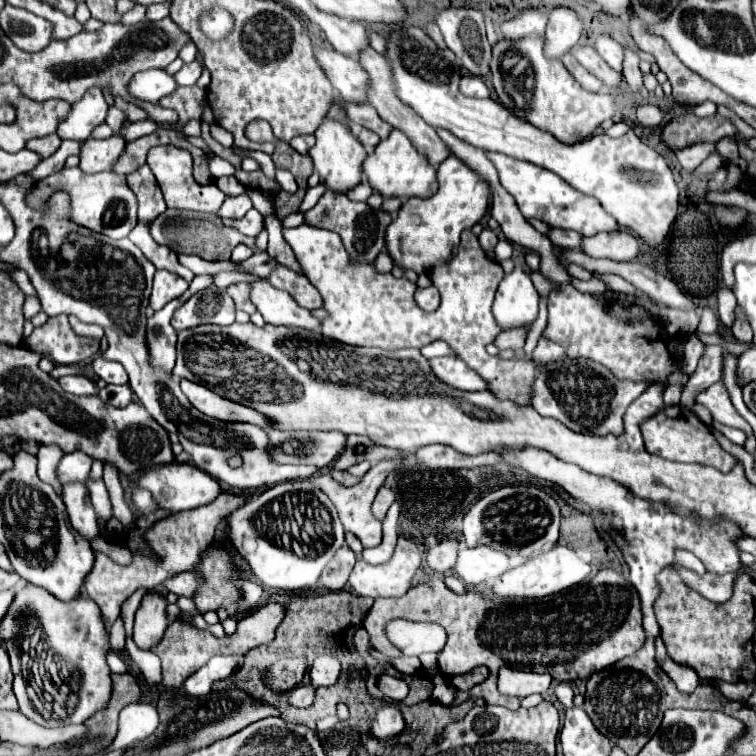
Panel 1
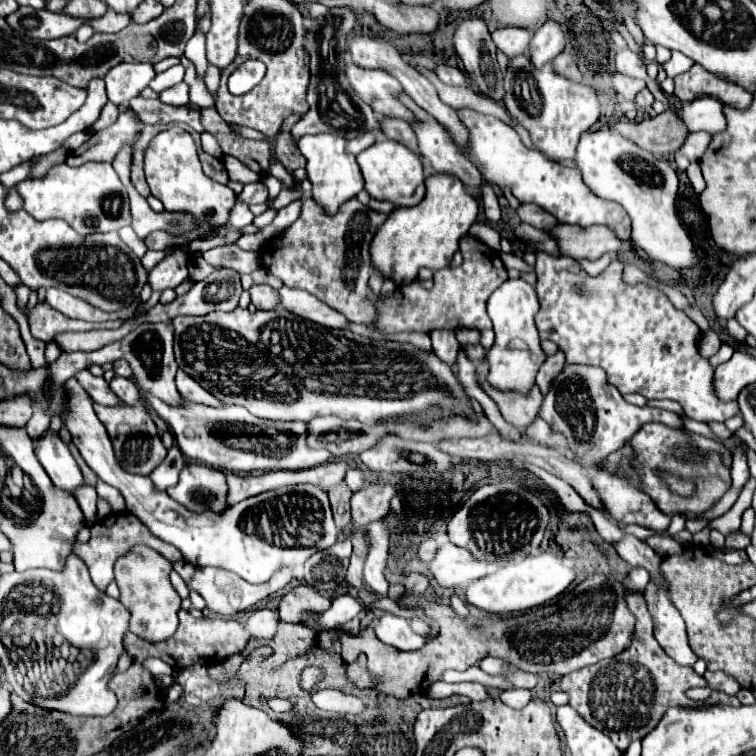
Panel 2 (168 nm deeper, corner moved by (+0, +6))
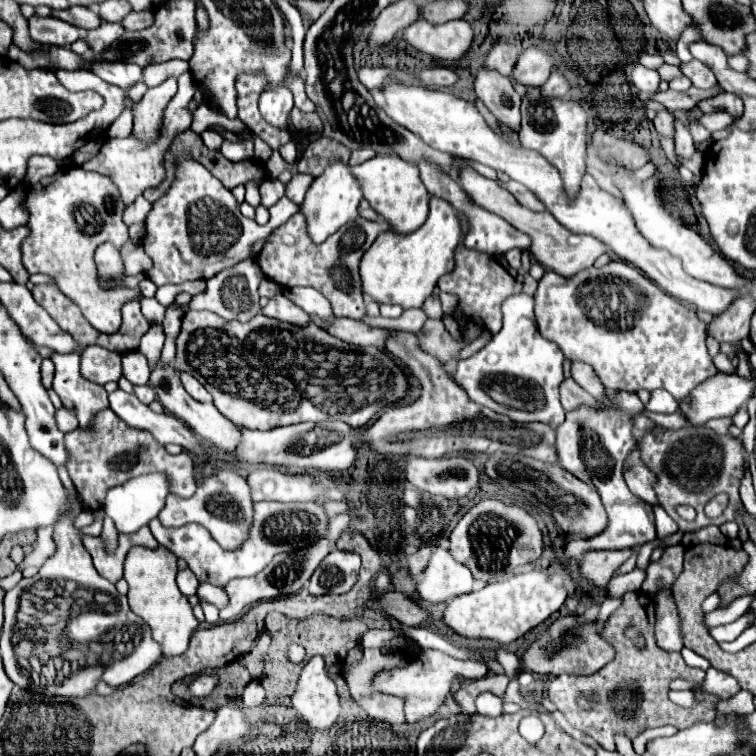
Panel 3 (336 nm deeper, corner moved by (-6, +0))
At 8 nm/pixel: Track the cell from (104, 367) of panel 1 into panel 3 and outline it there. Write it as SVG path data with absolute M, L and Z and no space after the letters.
M140 352L124 354L122 368L124 368L124 378L128 378L132 384L148 384L150 368L148 368L144 354L140 354Z

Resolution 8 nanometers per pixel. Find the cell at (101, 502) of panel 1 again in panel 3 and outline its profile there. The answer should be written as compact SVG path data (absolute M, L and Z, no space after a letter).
M104 518L104 526L102 526L102 540L106 544L106 550L116 550L116 542L118 542L118 532L114 528L114 522L110 518Z

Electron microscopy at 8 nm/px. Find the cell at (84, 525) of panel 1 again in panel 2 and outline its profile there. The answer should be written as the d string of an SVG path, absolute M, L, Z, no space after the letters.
M44 434L42 438L38 438L36 456L38 456L40 464L44 466L44 470L48 472L54 486L58 486L60 490L74 494L78 488L86 486L86 480L84 480L76 460L72 458L68 446L60 440L60 436Z

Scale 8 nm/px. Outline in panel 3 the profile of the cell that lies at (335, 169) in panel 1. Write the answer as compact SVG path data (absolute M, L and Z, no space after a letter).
M334 162L330 164L310 186L304 202L300 204L300 212L306 218L308 224L308 236L312 242L320 244L328 236L332 236L338 228L348 224L348 220L354 220L358 216L358 204L362 200L362 190L358 180L350 174L348 164Z

